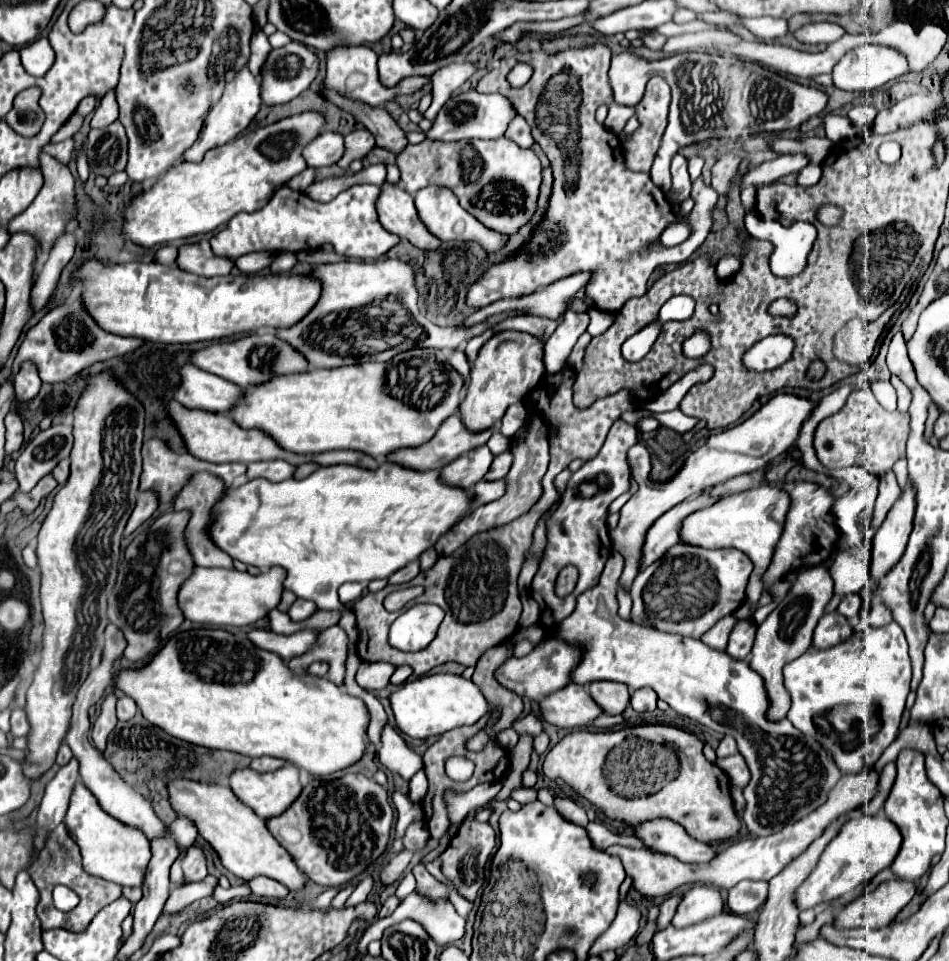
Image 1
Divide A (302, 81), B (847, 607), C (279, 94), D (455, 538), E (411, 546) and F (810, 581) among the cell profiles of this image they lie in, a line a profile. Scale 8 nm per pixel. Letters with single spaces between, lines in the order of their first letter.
A C
B
D
E
F

